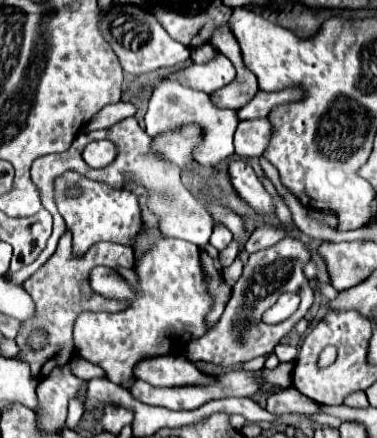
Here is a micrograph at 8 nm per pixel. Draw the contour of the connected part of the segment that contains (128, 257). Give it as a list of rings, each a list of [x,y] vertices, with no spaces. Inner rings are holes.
[[[66,230],[64,236],[60,238],[58,250],[54,252],[54,256],[44,264],[44,268],[40,268],[38,272],[34,272],[22,286],[26,288],[26,292],[32,296],[34,306],[36,306],[36,316],[32,316],[30,320],[26,320],[22,326],[18,336],[16,336],[16,344],[18,344],[18,354],[16,360],[22,360],[30,366],[32,378],[36,382],[42,382],[46,376],[50,376],[52,368],[64,366],[66,362],[70,362],[70,358],[74,358],[74,342],[72,342],[72,326],[78,318],[80,312],[120,312],[126,310],[128,306],[120,300],[110,300],[104,298],[100,294],[96,294],[90,288],[90,272],[94,266],[108,266],[110,270],[118,272],[118,268],[134,268],[134,250],[128,246],[120,246],[120,244],[112,244],[112,242],[100,242],[94,244],[86,256],[82,258],[74,258],[72,256],[72,232]],[[33,329],[46,330],[50,344],[46,348],[42,348],[40,352],[34,352],[26,346],[26,338],[33,332]]]

